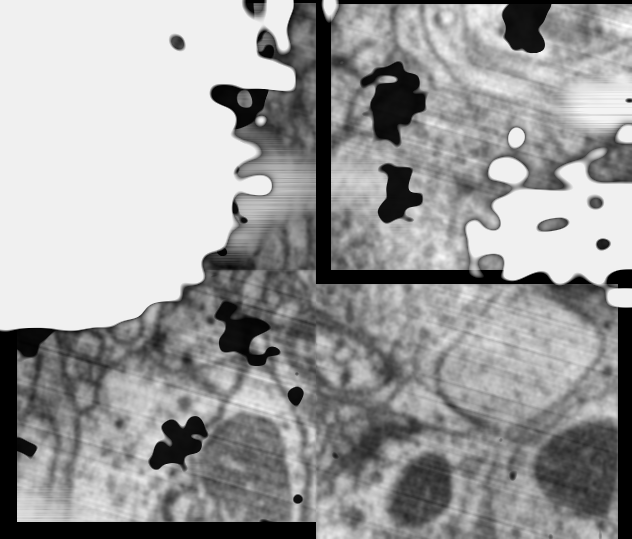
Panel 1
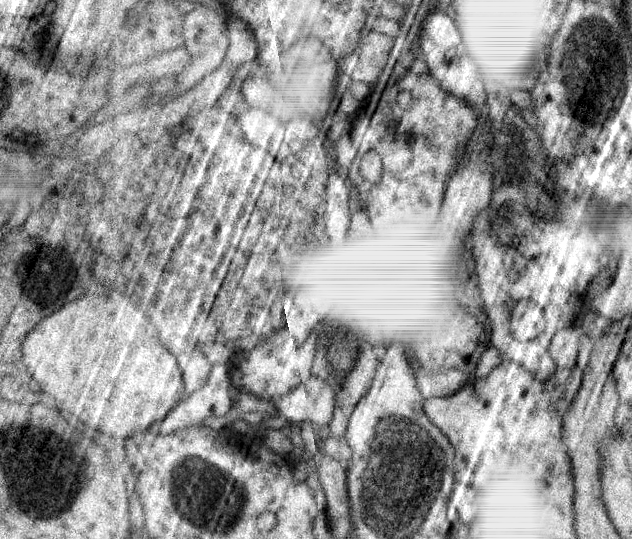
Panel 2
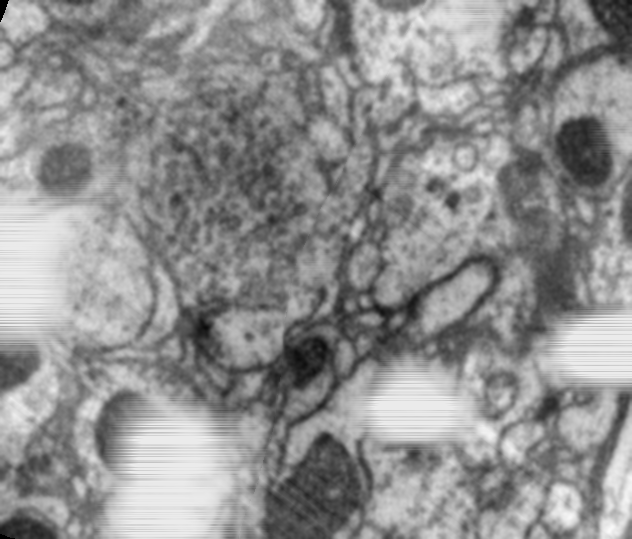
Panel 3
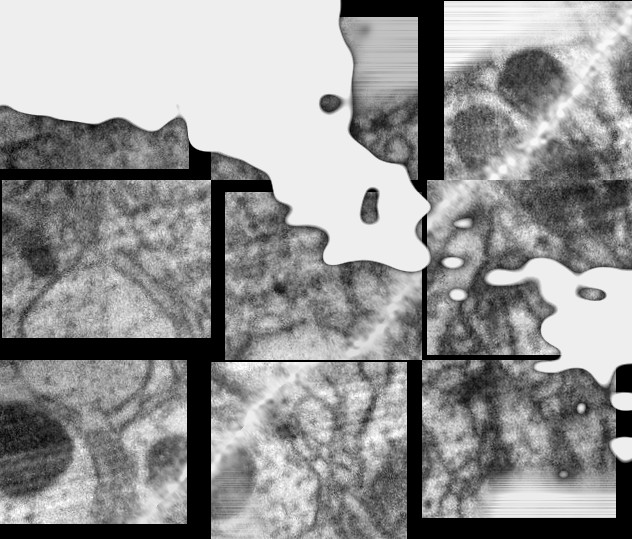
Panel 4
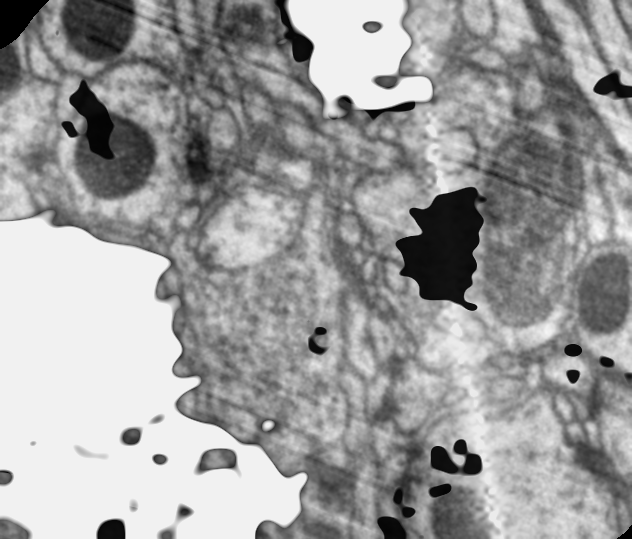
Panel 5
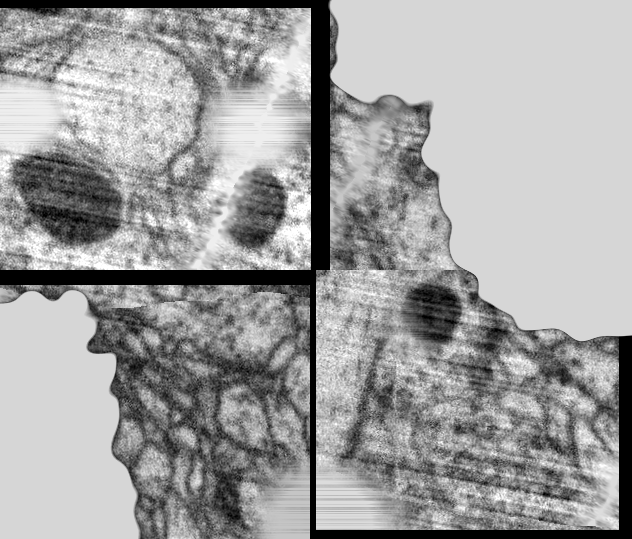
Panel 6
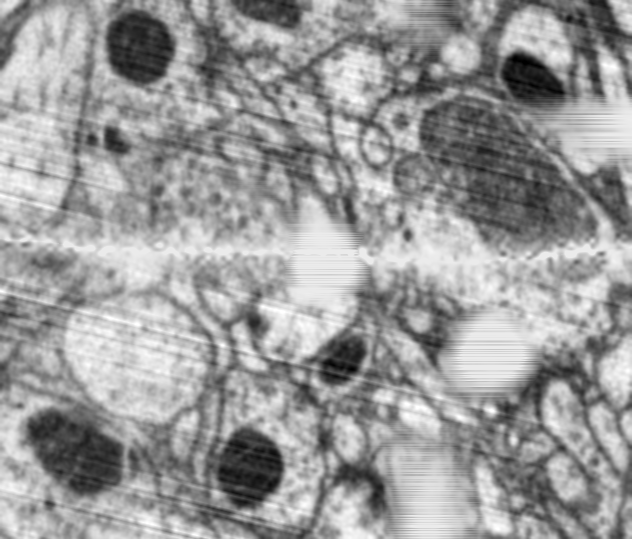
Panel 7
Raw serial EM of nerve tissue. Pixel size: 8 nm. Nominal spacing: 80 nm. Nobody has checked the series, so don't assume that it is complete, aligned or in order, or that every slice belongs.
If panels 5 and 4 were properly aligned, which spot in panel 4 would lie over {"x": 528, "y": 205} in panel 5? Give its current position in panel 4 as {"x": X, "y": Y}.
{"x": 538, "y": 180}

